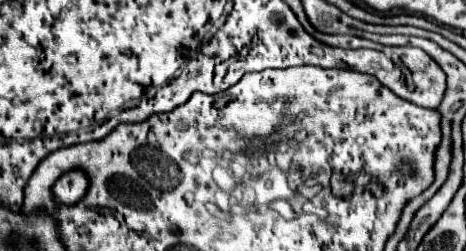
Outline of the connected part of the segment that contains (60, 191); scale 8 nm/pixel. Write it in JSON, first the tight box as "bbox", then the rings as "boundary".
{"bbox":[51,171,89,205],"boundary":[[[69,171],[55,181],[55,185],[51,187],[51,193],[55,203],[75,205],[85,195],[87,187],[89,187],[89,181],[81,171]]]}

